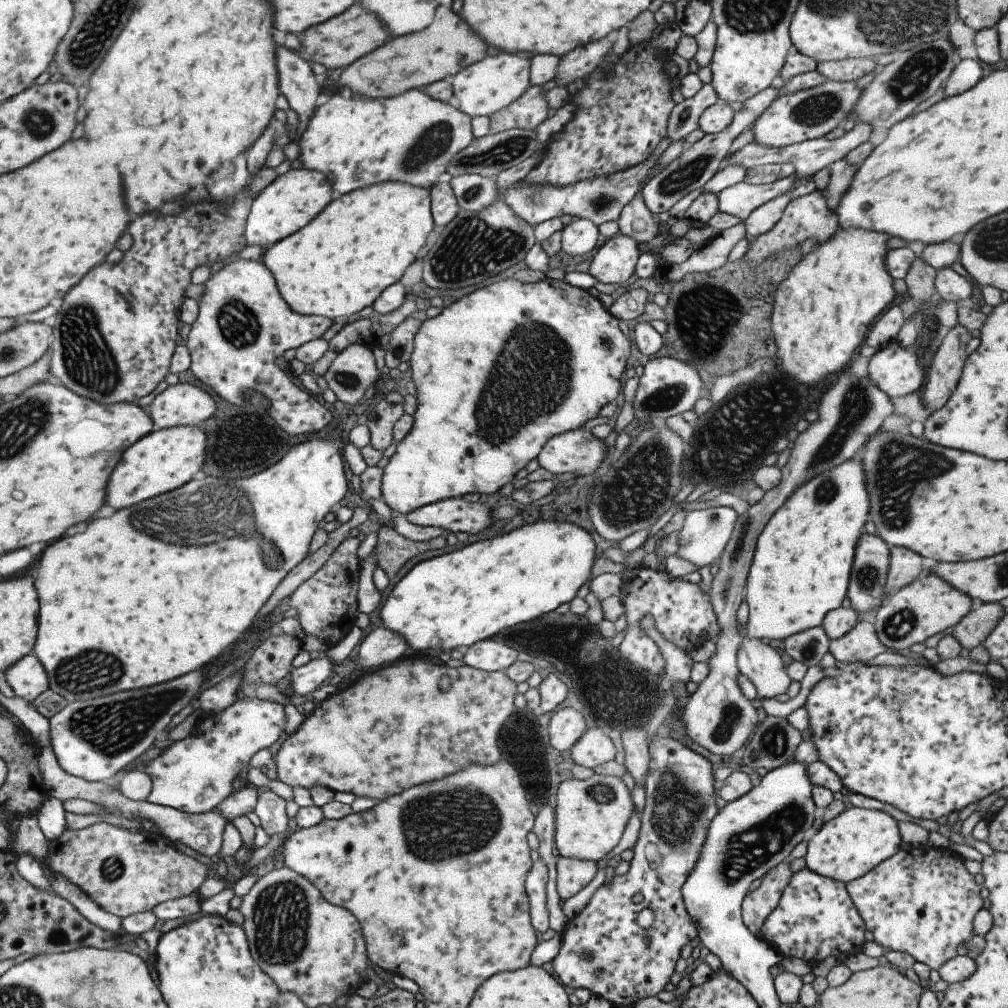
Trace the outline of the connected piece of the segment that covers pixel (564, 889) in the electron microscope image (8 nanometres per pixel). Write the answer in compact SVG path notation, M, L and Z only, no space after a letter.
M558 854L555 857L556 891L561 900L577 894L595 876L595 860L577 860Z

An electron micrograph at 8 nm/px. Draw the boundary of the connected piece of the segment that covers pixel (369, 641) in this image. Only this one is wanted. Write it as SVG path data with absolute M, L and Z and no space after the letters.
M380 625L371 630L357 646L355 666L359 670L381 668L399 660L408 647L397 632L391 632Z

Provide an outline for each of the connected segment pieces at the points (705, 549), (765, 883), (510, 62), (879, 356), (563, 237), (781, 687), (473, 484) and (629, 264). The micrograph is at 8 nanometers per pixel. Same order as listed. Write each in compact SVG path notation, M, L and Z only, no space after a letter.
M713 507L686 512L679 530L677 556L691 562L697 570L717 562L735 526L736 512L731 507Z
M789 863L775 864L773 868L769 868L760 877L759 886L755 890L747 892L743 897L740 906L741 922L753 936L758 936L763 920L775 908L778 898L781 896L785 886L787 886L791 875Z
M501 52L495 56L486 56L483 60L474 62L454 74L451 79L453 98L457 98L457 110L467 116L487 116L505 108L516 98L519 98L530 87L529 62L523 55Z
M899 345L876 349L869 357L867 374L890 399L919 390L923 380L923 368L917 364L915 354Z
M587 219L571 221L560 230L560 250L569 256L587 255L595 248L599 233Z
M742 635L742 643L736 649L736 665L755 687L756 696L762 699L785 694L791 680L779 654L768 641L761 642L760 639Z
M513 278L493 282L455 300L451 306L445 304L439 315L421 322L413 336L413 346L408 361L408 372L415 387L417 401L412 415L413 426L403 440L396 444L395 452L382 468L382 501L393 510L393 513L405 515L420 506L450 498L461 498L465 494L493 494L501 486L511 482L513 476L524 468L527 462L537 458L547 440L563 432L581 429L585 422L595 418L599 409L612 402L619 393L619 380L629 356L630 344L627 337L619 331L617 322L618 320L599 302L599 299L592 295L590 290L581 290L564 280L547 278L534 283L520 283Z
M621 234L604 242L591 257L587 274L599 282L626 285L634 276L638 242Z

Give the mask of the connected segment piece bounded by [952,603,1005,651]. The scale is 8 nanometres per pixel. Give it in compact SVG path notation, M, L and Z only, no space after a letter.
M982 603L953 625L952 636L958 640L961 648L970 651L987 638L1004 613L999 603Z

